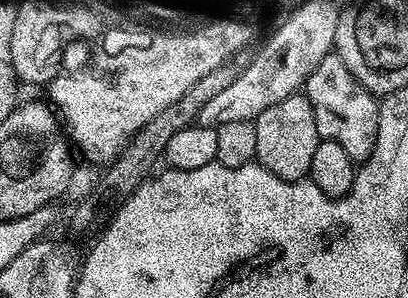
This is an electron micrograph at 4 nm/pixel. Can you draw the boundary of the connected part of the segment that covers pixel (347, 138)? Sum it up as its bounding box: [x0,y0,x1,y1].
[303,52,379,163]

